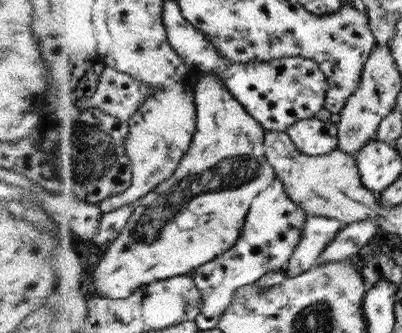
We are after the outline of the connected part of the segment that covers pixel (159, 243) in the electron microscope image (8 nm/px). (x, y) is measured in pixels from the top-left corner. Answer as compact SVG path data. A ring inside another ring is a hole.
M213 72L203 76L196 88L197 134L192 148L179 165L175 177L164 181L153 193L136 205L135 213L127 228L115 242L101 249L96 261L94 281L96 293L103 297L123 300L139 288L187 275L193 269L217 259L237 245L243 236L253 202L278 178L276 167L266 156L267 131L235 97L226 81Z

